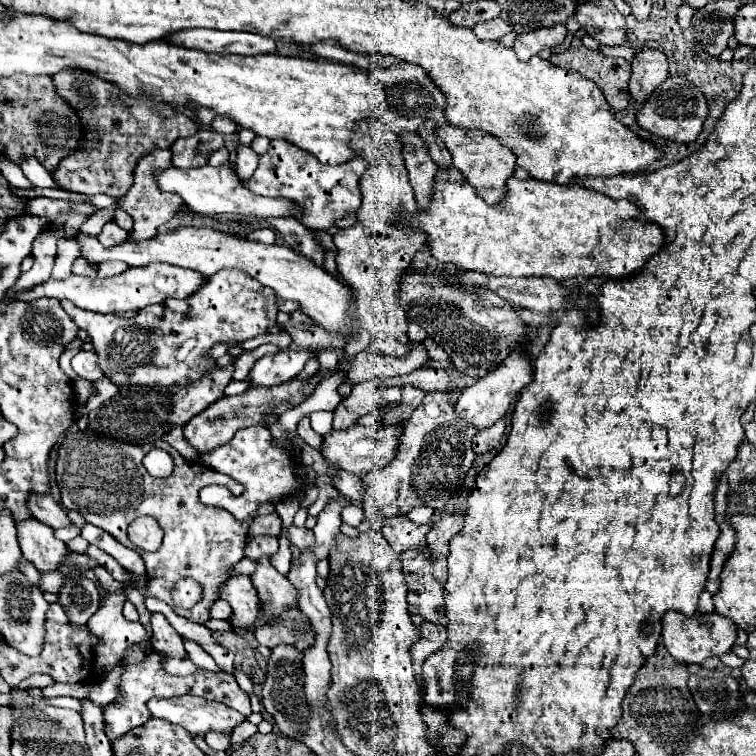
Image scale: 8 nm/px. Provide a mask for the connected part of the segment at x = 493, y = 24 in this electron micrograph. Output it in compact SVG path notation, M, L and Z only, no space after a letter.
M496 17L492 21L486 21L486 23L480 23L474 27L474 33L478 39L484 39L484 41L498 41L502 39L504 35L508 35L512 31L512 27L508 23L504 23L504 19Z

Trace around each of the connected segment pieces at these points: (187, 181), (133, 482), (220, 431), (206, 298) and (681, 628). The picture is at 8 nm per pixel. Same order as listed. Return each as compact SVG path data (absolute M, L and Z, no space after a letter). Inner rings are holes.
M204 165L198 169L178 169L178 167L168 167L168 169L156 169L154 171L154 181L158 187L166 193L176 193L184 199L184 203L200 213L200 215L230 215L230 217L256 217L260 221L272 219L272 217L296 217L300 213L300 207L292 203L290 199L272 199L272 197L262 197L262 195L252 195L246 187L240 185L238 177L228 169L228 167L212 167Z
M72 429L60 443L58 461L56 461L56 481L62 491L62 505L66 509L70 511L76 509L78 513L82 513L82 517L88 523L108 531L122 545L142 555L148 573L148 595L166 601L178 615L194 623L204 623L206 619L210 619L208 609L218 599L216 591L228 577L226 569L244 557L248 521L234 519L226 509L205 506L200 501L198 492L204 485L216 483L226 487L232 495L240 497L242 495L240 483L228 479L228 475L220 475L218 471L212 471L212 467L204 467L204 463L184 459L176 449L172 449L162 439L146 445L128 445L98 435L90 429L84 431ZM152 447L162 447L172 453L174 457L172 477L152 479L146 473L142 465L142 457ZM144 515L154 517L164 531L164 541L160 549L154 553L138 549L128 539L128 531L126 531L128 525L136 517L144 517ZM184 577L192 577L202 587L202 599L190 609L176 607L172 599L172 589L176 581Z
M292 379L284 385L274 385L270 387L252 387L248 391L244 391L242 395L236 397L222 397L216 403L212 403L208 409L204 409L200 415L196 415L194 419L190 419L184 427L184 437L200 451L200 453L208 453L216 447L222 447L224 443L228 443L232 439L232 435L236 435L236 431L240 431L240 427L250 427L252 423L266 423L266 415L268 413L278 413L278 405L286 403L292 407L298 407L302 401L306 401L306 393L304 393L306 381L298 381Z
M218 271L212 275L212 279L206 279L204 287L196 289L196 295L192 299L166 299L164 303L144 307L138 311L132 319L118 317L118 315L104 315L104 313L94 313L94 311L84 311L76 307L69 300L62 300L61 305L72 321L88 333L90 343L102 343L94 345L94 351L98 355L100 369L104 377L108 377L116 387L132 387L132 385L186 385L194 383L196 379L202 379L208 371L216 369L216 361L210 359L208 351L218 345L218 343L228 343L228 341L246 341L258 335L268 333L270 327L276 325L276 293L254 279L248 279L248 275L240 271Z
M666 611L666 615L662 617L662 643L668 649L668 653L680 663L686 665L704 663L704 659L712 655L724 655L732 649L734 641L736 641L736 625L732 623L732 619L722 617L718 613L684 617L678 611Z

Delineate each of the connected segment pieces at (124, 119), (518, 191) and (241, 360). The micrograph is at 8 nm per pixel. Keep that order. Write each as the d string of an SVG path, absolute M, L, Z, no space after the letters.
M68 67L52 75L52 83L56 93L80 115L80 125L84 127L80 151L62 159L60 167L52 171L54 183L64 191L84 195L106 193L120 199L132 187L136 159L142 153L152 147L168 149L176 139L198 131L198 125L180 109L172 109L168 103L156 103L156 99L132 99L98 75L88 75L88 71L72 71Z
M508 179L508 197L504 203L492 207L476 195L476 189L468 181L460 183L436 183L436 193L432 197L428 213L422 213L410 221L428 233L428 245L432 255L440 261L452 263L458 269L490 273L496 277L608 277L620 279L638 271L648 257L664 249L664 231L648 221L640 221L640 209L628 199L614 201L604 193L588 187L566 187L558 183L544 183L538 179Z
M260 345L260 347L252 349L252 351L244 351L240 357L234 359L234 379L244 381L246 375L248 375L248 371L252 369L252 365L254 365L260 357L264 357L264 355L268 355L268 353L276 353L276 351L278 351L276 345Z

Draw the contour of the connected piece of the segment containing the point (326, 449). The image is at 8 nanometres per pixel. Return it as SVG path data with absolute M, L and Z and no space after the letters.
M404 423L400 427L366 427L366 425L352 425L344 431L332 431L324 435L322 455L342 467L348 473L360 475L362 471L376 471L386 467L396 457L396 447L400 447L400 431L404 431Z

